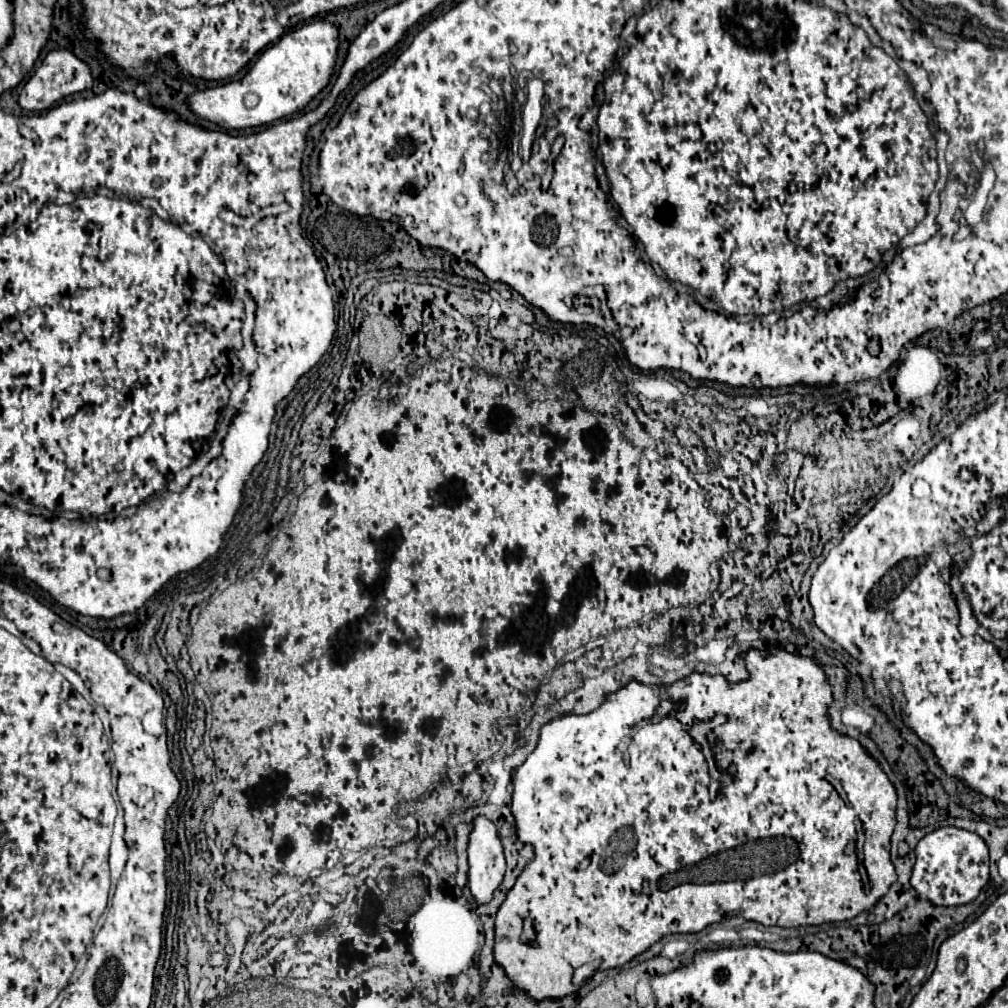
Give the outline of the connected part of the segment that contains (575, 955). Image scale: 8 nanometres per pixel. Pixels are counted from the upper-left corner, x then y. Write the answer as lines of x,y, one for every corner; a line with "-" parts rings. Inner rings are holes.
748,649
740,653
740,659
744,661
750,679
732,683
724,675
708,675
692,671
688,677
674,683
676,695
680,695
680,709
672,711
670,715
662,717
658,723
646,723
640,727
642,717
648,717
648,713
640,711
642,707
642,691
646,691
646,685
630,679
628,685
620,687
614,693
608,693
604,697
604,703
594,709
588,715
576,715
566,713
562,717
556,717
548,721
542,731
536,749
528,755
528,759
518,767
516,781
514,781
514,795
512,795
512,815
516,819
516,835
522,843
528,843
534,847
534,859
524,867
524,871
518,875
512,891
508,893
506,901
496,913
496,939
494,939
494,961
504,969
506,977
512,981
516,991
526,993
534,1001
544,999
564,999
566,995
572,995
578,991
578,985
572,983
574,967
580,963
600,961
600,971
614,969
624,963
628,963
632,957
646,951
650,945
654,945
658,939
670,933
696,933
702,931
710,923
720,923
730,917
744,917
748,921
762,923
766,927
778,925
778,927
806,927
806,925
822,925
822,923
834,923
834,921
848,921
868,909
872,909
878,899
882,899
890,885
898,879
896,869
890,859
890,827
896,827
896,791
888,775
882,771
880,763
862,747
860,741
838,733
830,725
828,707
834,701
832,685
826,677
826,669
818,665
816,659
794,655
784,649
-
714,715
725,715
730,720
708,733
708,742
713,751
713,757
720,771
730,770
733,775
732,785
724,787
716,801
710,801
710,773
704,759
704,753
700,751
700,745
688,735
690,727
696,721
710,721
-
628,739
626,751
622,751
622,741
-
830,779
840,779
844,783
846,799
836,787
830,783
-
856,819
862,819
866,827
866,847
864,847
864,867
870,875
872,891
864,891
862,875
858,873
860,859
856,855
856,849
850,853
850,861
828,861
828,853
840,853
848,845
848,841
856,841
-
526,919
534,921
534,945
528,945
524,941
524,923

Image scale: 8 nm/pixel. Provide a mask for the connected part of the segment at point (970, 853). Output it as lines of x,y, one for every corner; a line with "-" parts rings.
940,827
916,845
916,865
912,873
912,887
934,905
964,905
978,897
978,893
990,883
988,873
988,845
986,841
966,829

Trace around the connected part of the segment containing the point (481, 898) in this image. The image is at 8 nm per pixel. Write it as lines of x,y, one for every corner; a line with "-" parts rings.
482,815
474,817
468,835
468,865
468,887
476,903
490,903
502,883
506,861
496,827

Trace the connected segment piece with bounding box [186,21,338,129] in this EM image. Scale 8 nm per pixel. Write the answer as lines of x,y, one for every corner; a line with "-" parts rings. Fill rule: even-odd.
326,21
308,23
296,31
286,33
278,43
268,47
254,67
240,79
212,89
196,91
186,99
188,107
202,119
214,121
224,129
258,127
302,109
314,95
318,95
330,81
338,47
338,29
-
254,95
256,103
246,103

